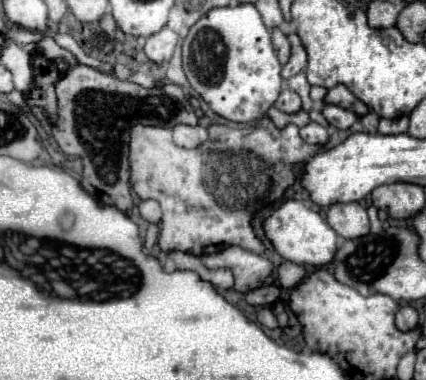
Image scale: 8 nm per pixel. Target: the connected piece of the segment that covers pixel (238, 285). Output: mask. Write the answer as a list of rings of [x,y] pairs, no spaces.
[[[228,246],[216,254],[202,256],[202,262],[210,270],[216,270],[216,268],[232,270],[232,274],[234,274],[232,290],[238,294],[246,294],[246,292],[262,286],[262,282],[272,272],[272,262],[266,256],[242,250],[238,246]]]

